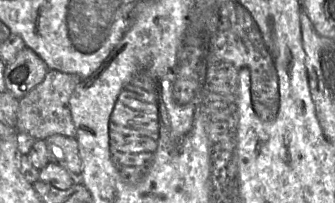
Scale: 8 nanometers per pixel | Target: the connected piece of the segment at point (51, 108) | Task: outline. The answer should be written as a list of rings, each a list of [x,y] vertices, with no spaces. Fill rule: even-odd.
[[[48,70],[44,80],[19,100],[16,130],[24,132],[36,140],[44,140],[60,134],[76,137],[76,128],[70,111],[70,96],[82,79],[70,73]]]

